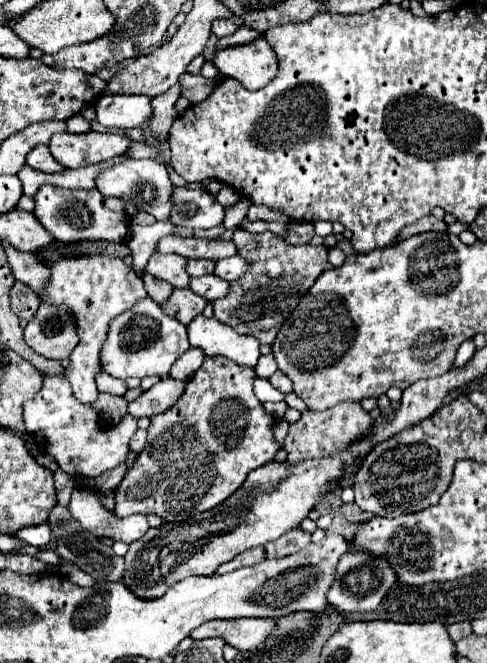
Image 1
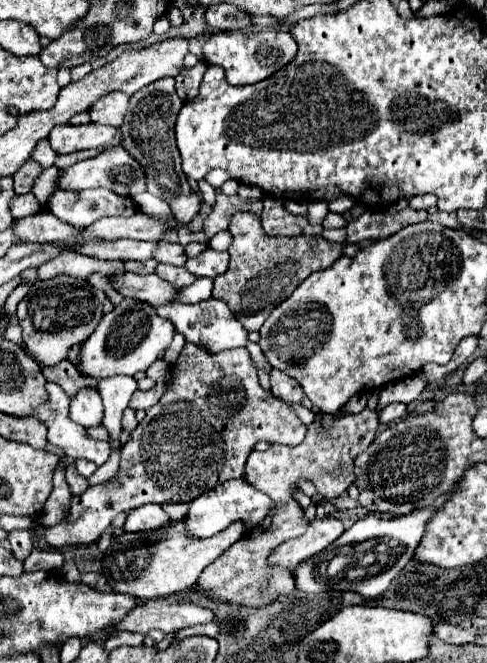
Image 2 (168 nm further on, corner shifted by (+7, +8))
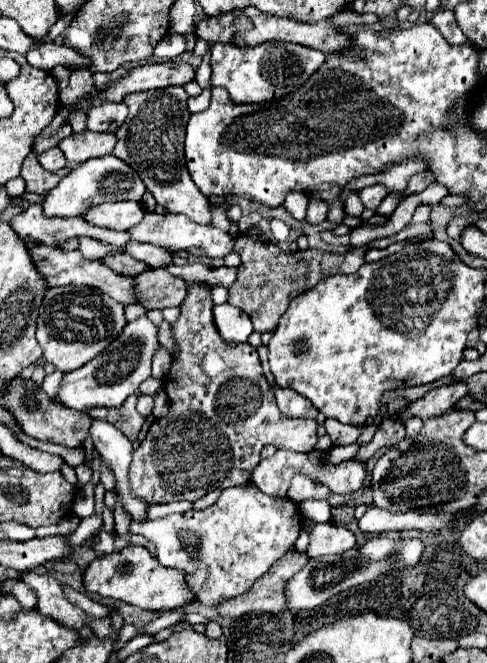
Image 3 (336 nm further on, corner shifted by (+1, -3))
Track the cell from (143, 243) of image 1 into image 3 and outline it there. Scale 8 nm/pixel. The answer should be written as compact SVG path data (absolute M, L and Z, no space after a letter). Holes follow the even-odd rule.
M147 316L127 322L121 334L99 356L95 356L95 360L63 376L55 400L75 410L87 410L93 406L107 406L107 408L121 406L125 398L131 396L139 388L139 384L151 376L151 362L157 348L159 348L159 330Z

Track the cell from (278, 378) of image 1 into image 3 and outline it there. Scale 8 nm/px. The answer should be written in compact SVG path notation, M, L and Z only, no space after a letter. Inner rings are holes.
M275 388L275 398L281 414L289 418L317 418L319 410L305 396L291 388Z

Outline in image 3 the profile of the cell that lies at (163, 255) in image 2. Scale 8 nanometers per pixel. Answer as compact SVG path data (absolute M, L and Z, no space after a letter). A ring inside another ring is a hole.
M127 242L127 254L135 256L137 260L149 264L149 268L169 268L173 266L173 256L169 250L163 250L153 244L131 244Z

